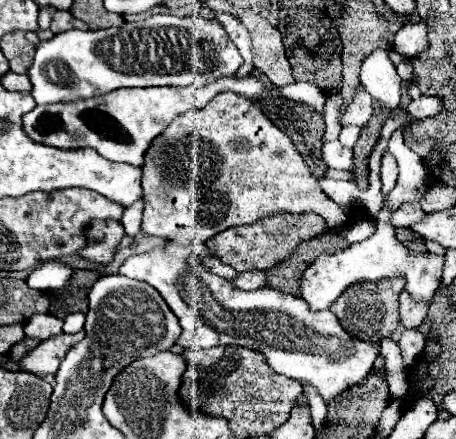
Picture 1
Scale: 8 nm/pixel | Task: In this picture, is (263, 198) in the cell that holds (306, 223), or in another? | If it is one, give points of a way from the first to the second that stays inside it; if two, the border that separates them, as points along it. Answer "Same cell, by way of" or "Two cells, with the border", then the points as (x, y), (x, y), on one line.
Two cells, with the border (206, 243), (216, 234), (228, 228), (252, 225), (262, 218), (284, 212), (292, 214), (313, 212), (314, 214), (319, 214), (326, 221), (327, 229)

